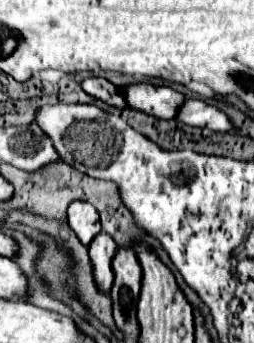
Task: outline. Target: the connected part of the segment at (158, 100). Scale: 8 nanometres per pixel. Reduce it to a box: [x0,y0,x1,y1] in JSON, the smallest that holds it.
[122,83,186,119]

